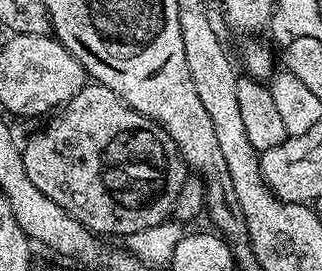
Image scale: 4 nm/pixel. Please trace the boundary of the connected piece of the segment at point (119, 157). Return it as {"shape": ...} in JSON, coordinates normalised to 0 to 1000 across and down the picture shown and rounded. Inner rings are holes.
{"shape":[[[273,303],[261,314],[224,365],[196,384],[189,402],[171,410],[146,443],[155,446],[84,531],[71,528],[65,535],[75,627],[87,627],[87,657],[115,686],[124,716],[149,716],[149,731],[161,731],[161,745],[174,745],[174,760],[211,775],[211,790],[233,797],[276,856],[317,878],[332,878],[329,871],[388,878],[422,863],[435,849],[460,849],[488,827],[519,823],[547,745],[547,716],[559,716],[559,686],[584,646],[584,624],[575,598],[565,594],[565,572],[556,568],[553,542],[543,539],[528,498],[484,446],[460,439],[457,428],[422,406],[410,406],[370,354],[348,347],[348,332],[335,332],[335,317],[301,303]]]}

